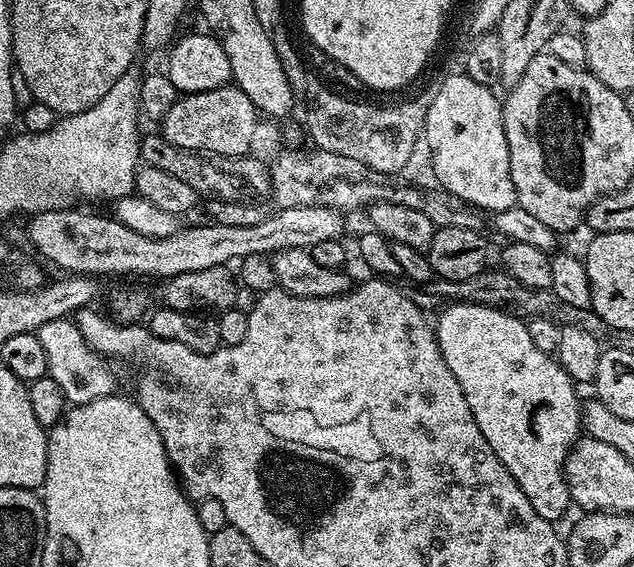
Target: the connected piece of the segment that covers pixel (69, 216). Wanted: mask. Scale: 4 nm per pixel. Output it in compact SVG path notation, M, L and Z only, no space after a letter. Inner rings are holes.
M286 206L277 214L261 217L258 224L231 226L212 222L208 226L177 229L165 238L151 238L126 228L115 216L87 214L81 208L51 210L31 215L28 238L48 262L61 266L72 276L100 274L141 274L144 278L167 280L182 272L202 272L202 268L228 266L246 256L275 256L279 250L311 248L323 241L337 240L344 230L345 215L325 206Z

